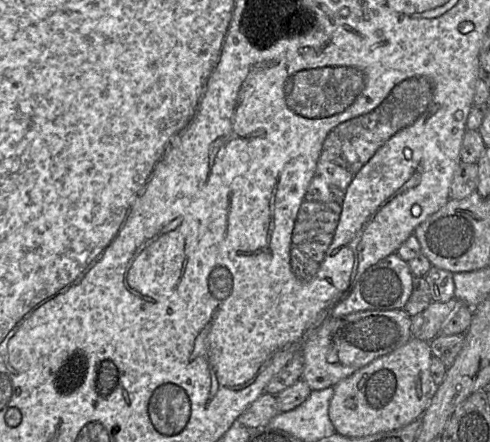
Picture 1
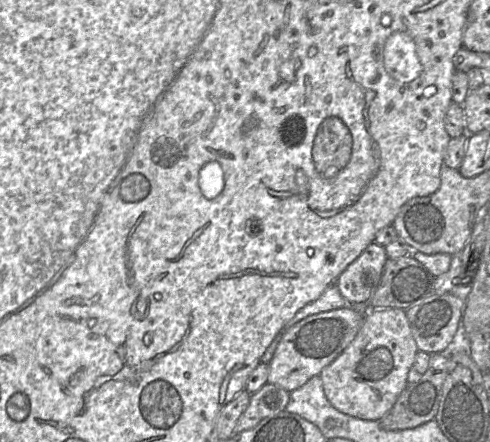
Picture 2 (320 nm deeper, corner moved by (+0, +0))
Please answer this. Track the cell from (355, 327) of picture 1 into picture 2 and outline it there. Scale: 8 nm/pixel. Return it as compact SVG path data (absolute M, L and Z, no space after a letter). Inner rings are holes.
M356 306L320 312L299 321L282 336L269 362L268 384L274 384L292 392L334 361L357 335L366 313L360 313Z

